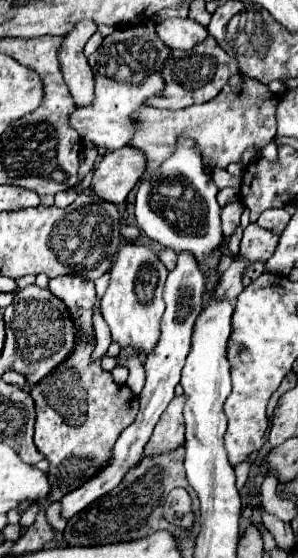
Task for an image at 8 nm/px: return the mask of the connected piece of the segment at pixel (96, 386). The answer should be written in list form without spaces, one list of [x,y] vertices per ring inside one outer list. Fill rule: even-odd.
[[[58,276],[50,280],[48,290],[66,304],[72,322],[78,324],[80,336],[70,356],[30,390],[36,404],[34,444],[50,462],[48,476],[52,494],[40,500],[42,506],[60,500],[66,492],[72,492],[90,478],[92,472],[98,470],[98,464],[106,464],[106,456],[110,456],[118,432],[130,426],[138,414],[138,398],[134,398],[126,386],[116,384],[112,374],[102,370],[100,360],[90,358],[96,346],[92,324],[96,304],[94,282],[80,276]]]

